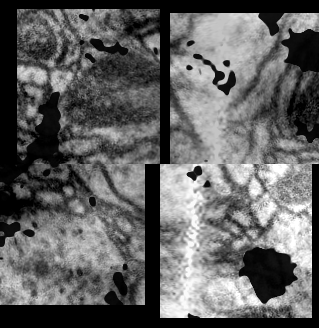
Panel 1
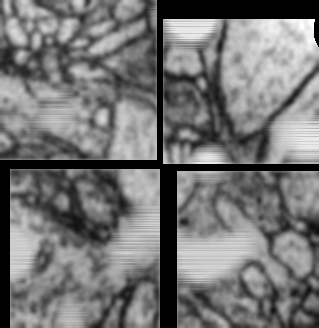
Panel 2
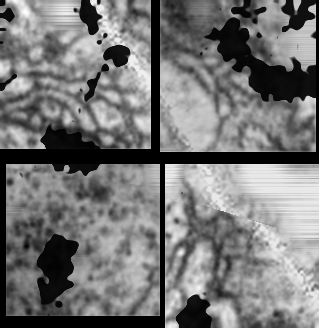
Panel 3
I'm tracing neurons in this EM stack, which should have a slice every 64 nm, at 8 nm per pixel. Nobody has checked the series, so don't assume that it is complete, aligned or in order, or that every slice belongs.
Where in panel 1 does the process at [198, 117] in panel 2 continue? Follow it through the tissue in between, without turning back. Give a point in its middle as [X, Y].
[120, 93]

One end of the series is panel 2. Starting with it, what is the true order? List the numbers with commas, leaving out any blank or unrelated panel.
2, 3, 1

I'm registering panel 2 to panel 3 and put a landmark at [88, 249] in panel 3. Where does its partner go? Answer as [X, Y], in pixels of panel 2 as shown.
[23, 320]

